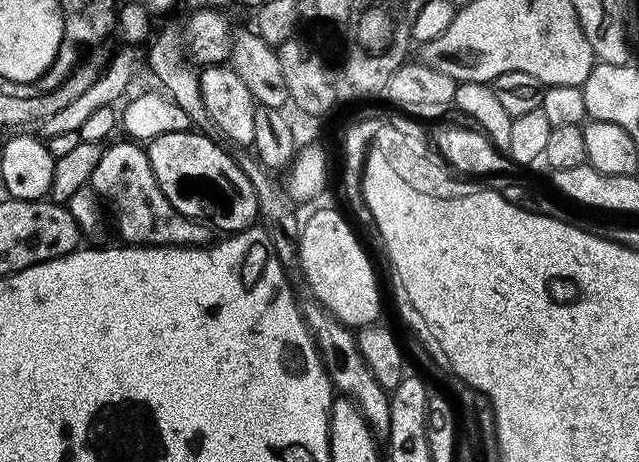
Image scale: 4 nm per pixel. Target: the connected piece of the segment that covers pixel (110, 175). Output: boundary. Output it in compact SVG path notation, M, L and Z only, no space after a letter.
M110 143L108 145L110 148L106 147L102 151L98 165L95 166L89 179L89 184L93 191L101 197L108 215L109 212L113 215L113 220L117 223L117 232L125 239L122 241L129 246L160 246L162 248L188 248L208 245L211 240L209 225L179 214L179 210L175 210L175 206L171 206L171 202L167 202L163 190L159 190L159 182L155 182L155 174L151 170L148 151L140 143L128 143Z

